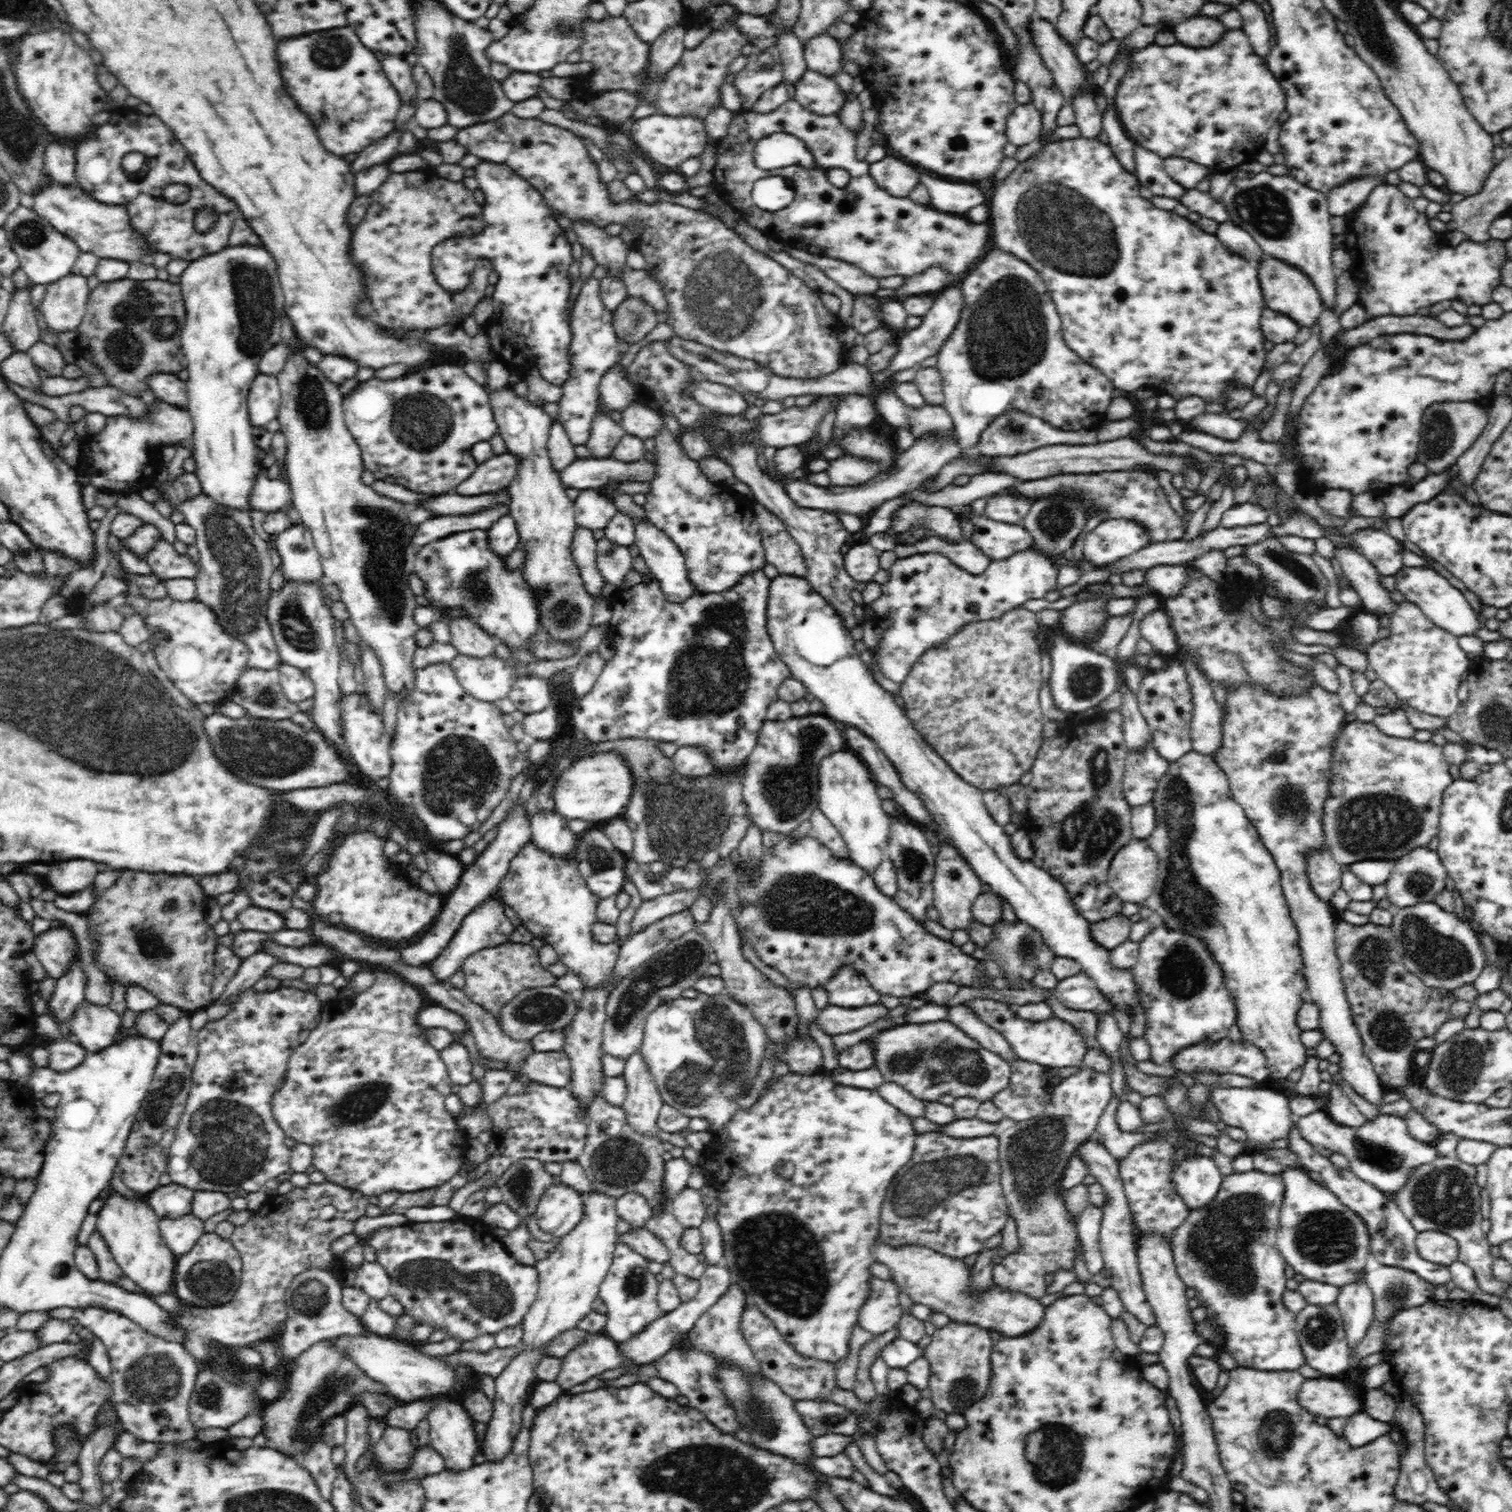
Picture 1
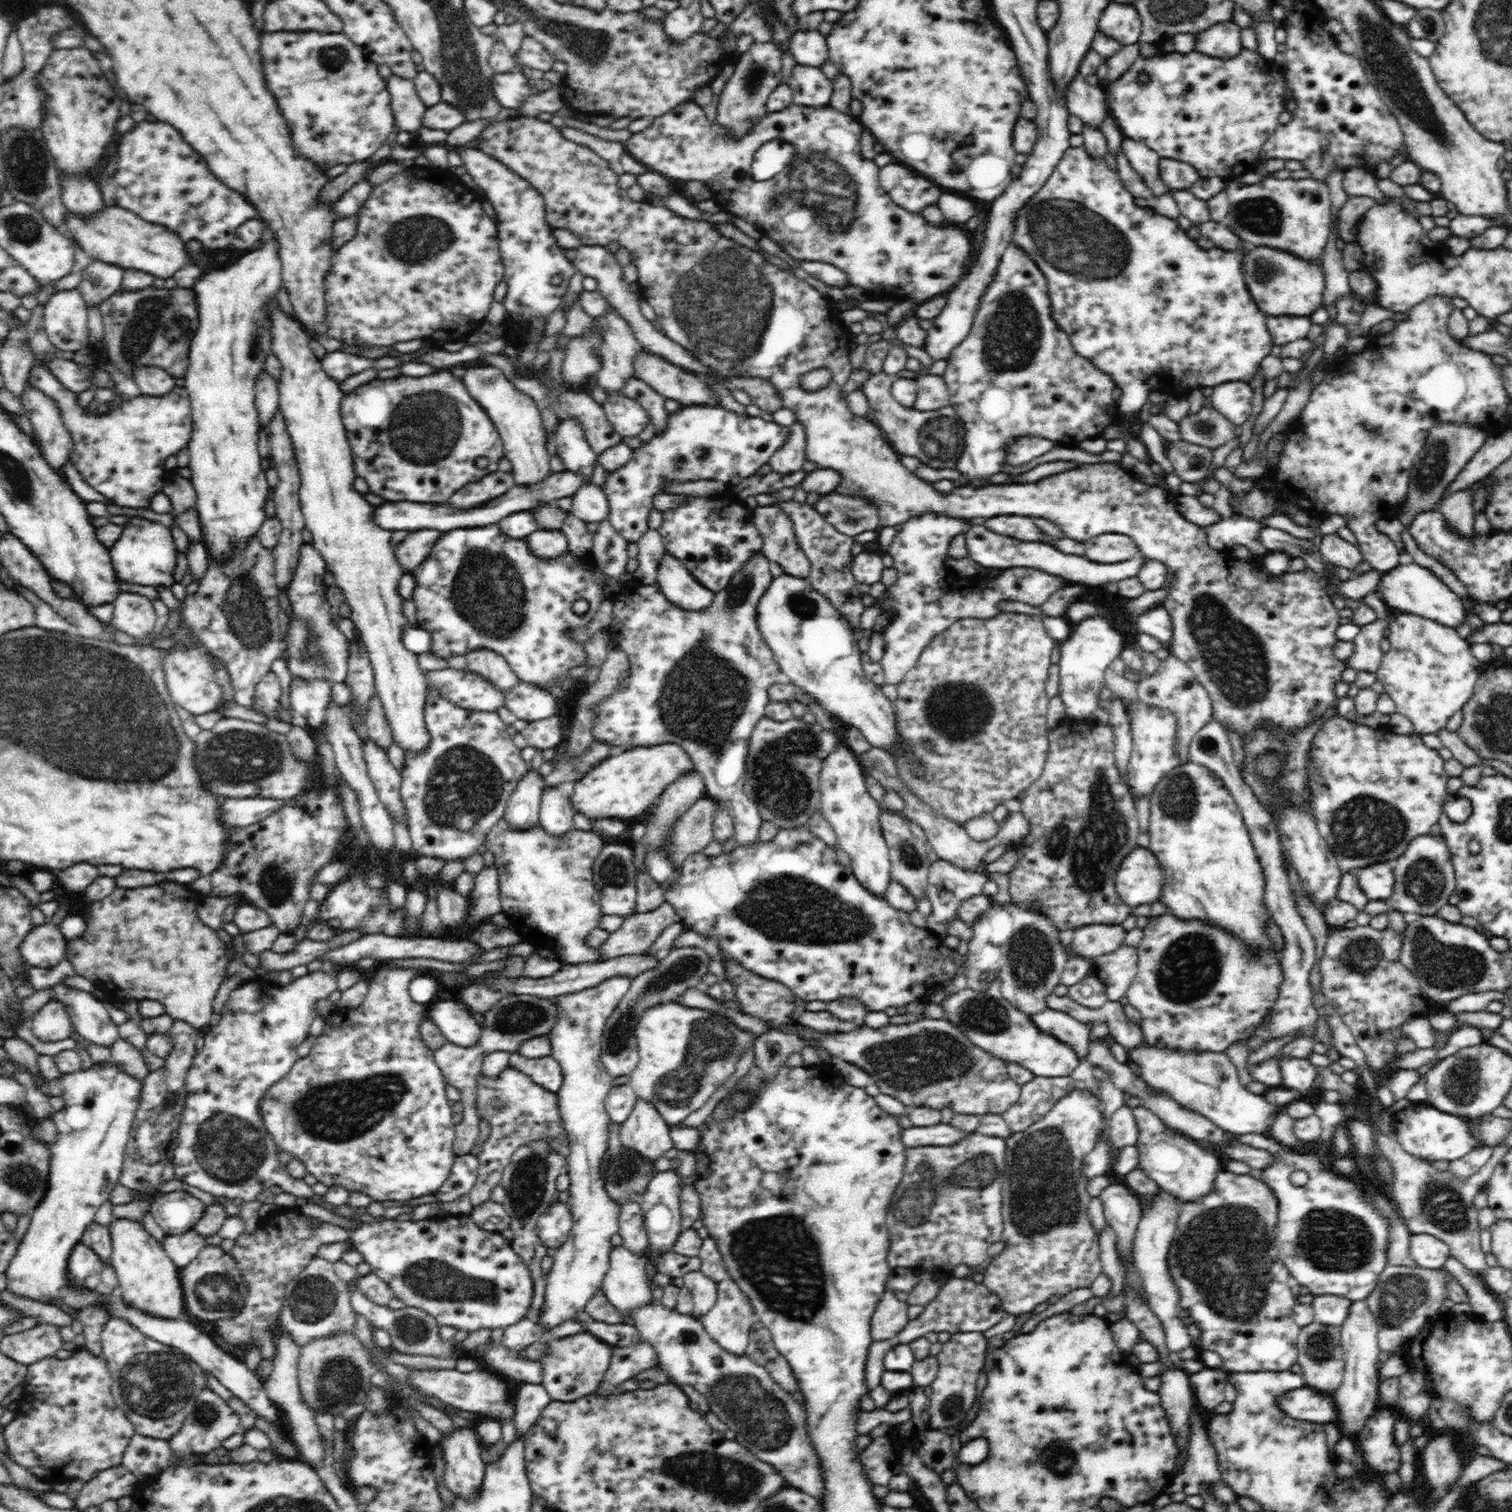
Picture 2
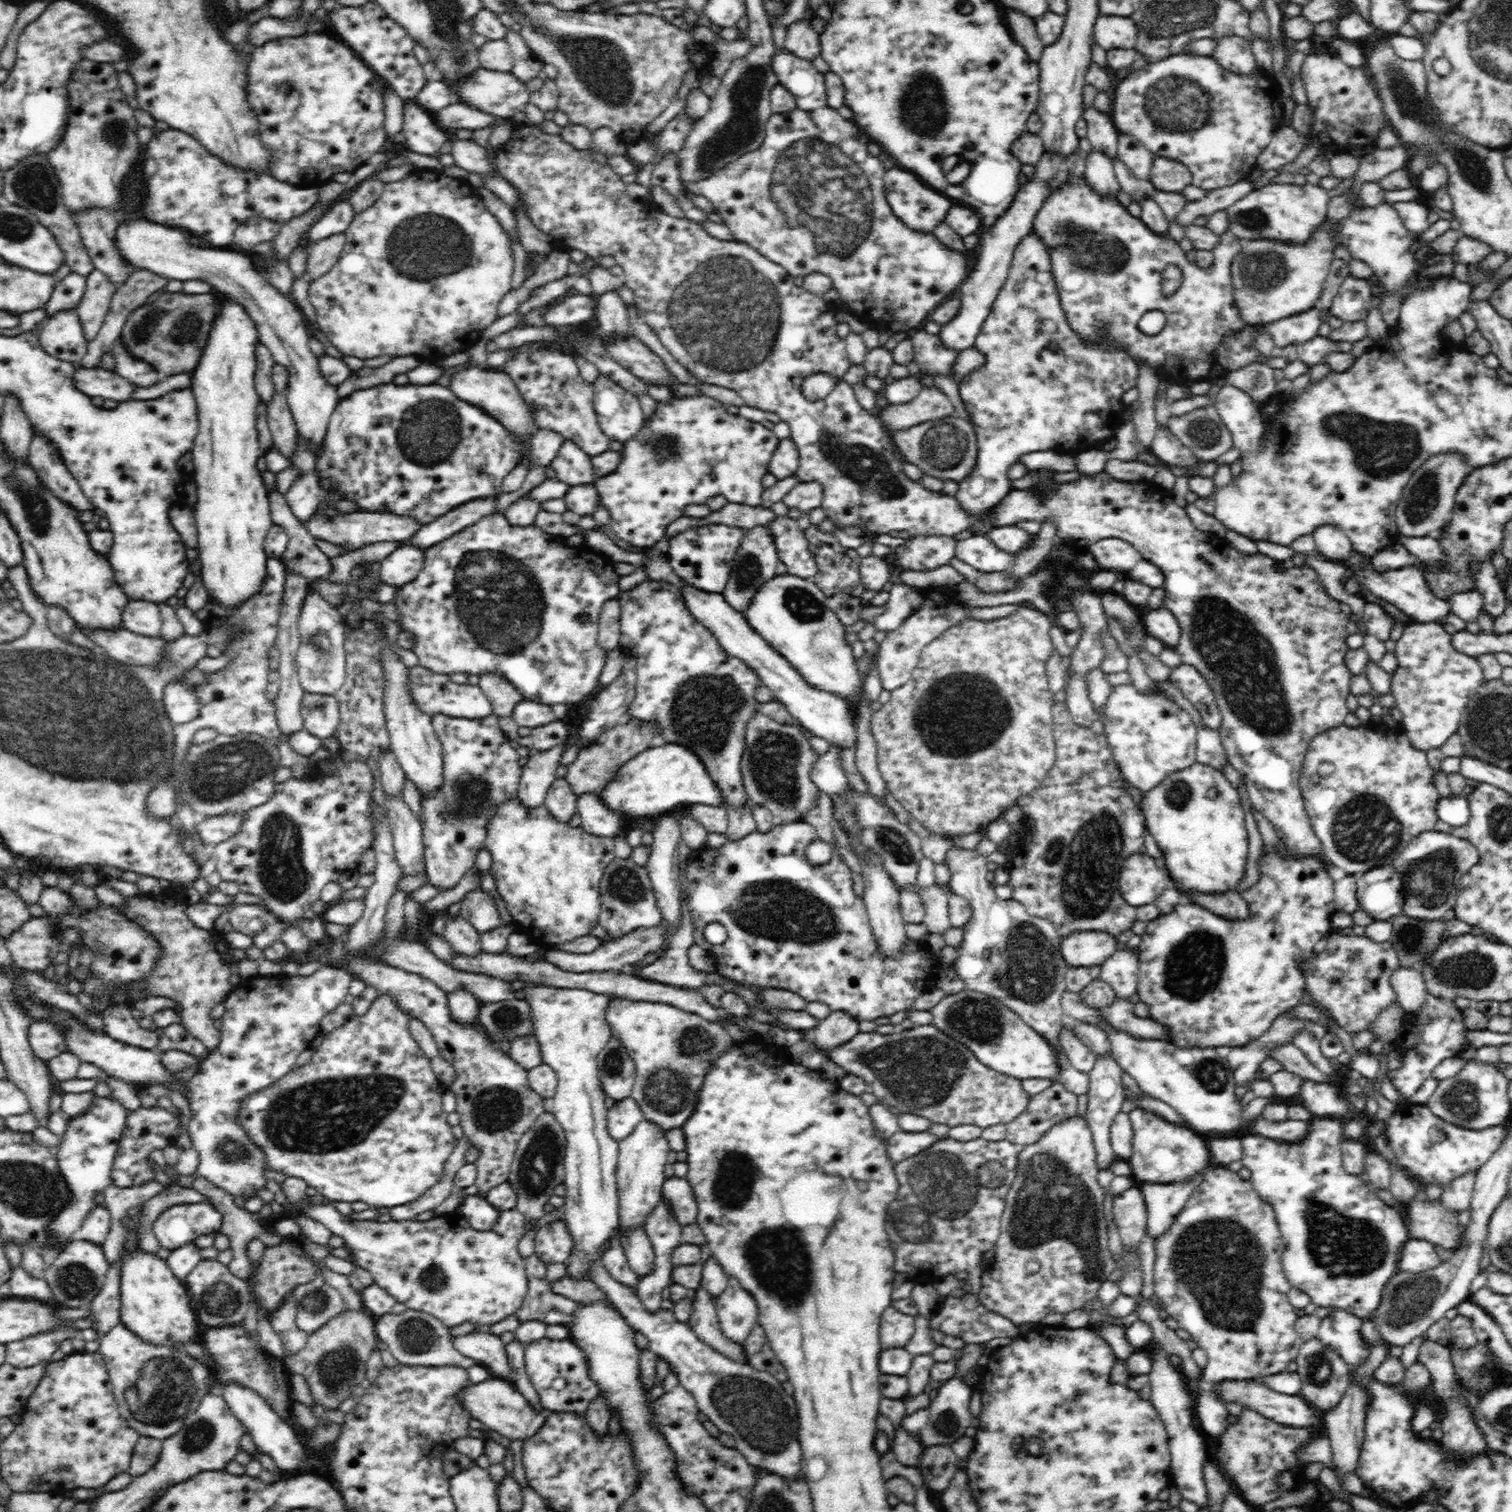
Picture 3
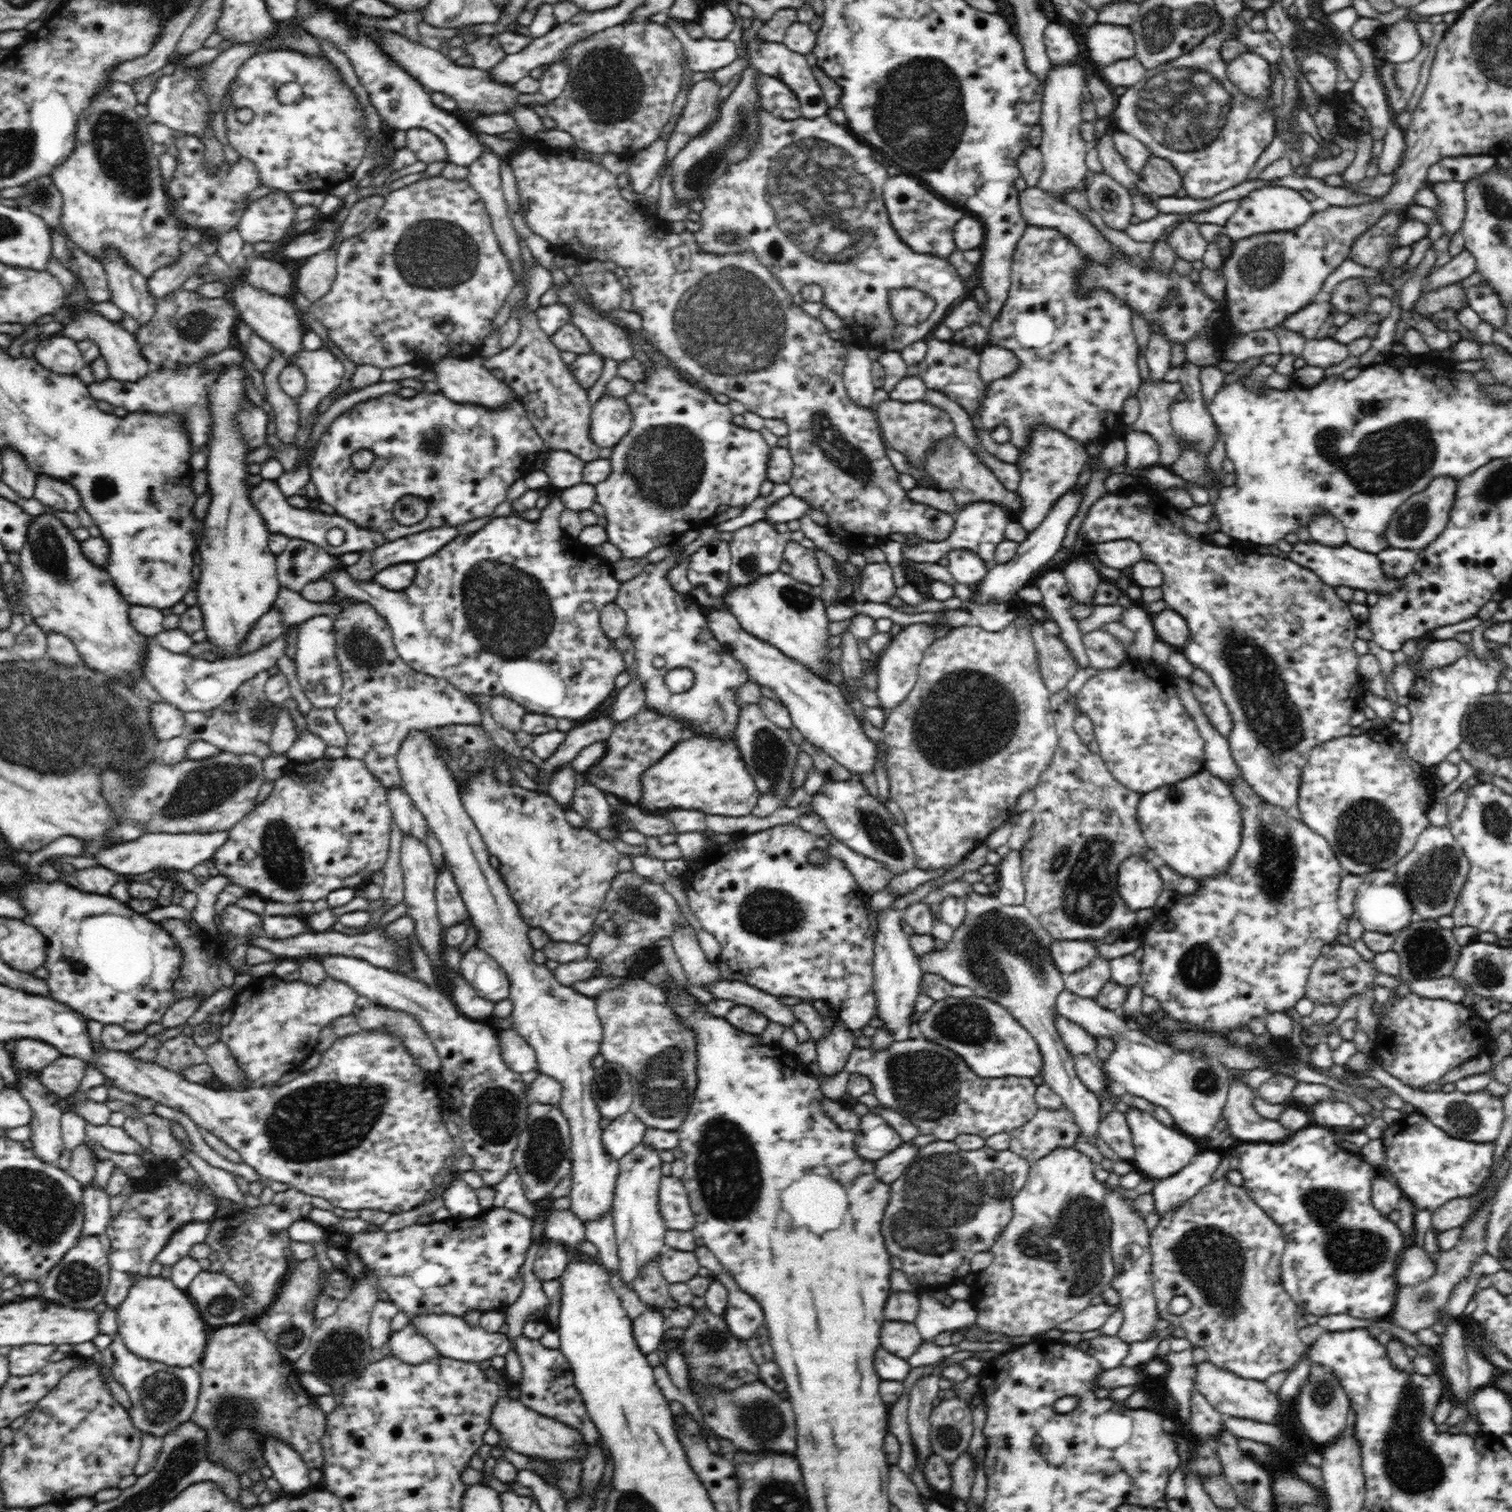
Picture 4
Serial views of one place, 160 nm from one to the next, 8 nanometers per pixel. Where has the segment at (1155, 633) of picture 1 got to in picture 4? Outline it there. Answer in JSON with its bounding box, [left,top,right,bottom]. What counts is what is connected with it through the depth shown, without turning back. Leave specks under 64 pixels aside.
[1151,608,1190,649]

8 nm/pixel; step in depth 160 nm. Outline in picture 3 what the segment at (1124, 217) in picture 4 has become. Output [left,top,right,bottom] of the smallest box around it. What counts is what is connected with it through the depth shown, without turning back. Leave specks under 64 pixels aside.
[1085,152,1123,198]

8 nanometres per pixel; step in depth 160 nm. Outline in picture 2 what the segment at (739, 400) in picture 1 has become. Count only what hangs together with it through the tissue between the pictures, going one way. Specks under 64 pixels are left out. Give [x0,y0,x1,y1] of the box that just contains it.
[634,354,719,405]

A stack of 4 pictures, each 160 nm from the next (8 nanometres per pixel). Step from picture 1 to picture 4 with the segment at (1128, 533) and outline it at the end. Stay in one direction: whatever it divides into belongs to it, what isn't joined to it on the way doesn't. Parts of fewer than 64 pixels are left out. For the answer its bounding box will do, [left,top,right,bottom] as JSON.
[1092,539,1143,570]

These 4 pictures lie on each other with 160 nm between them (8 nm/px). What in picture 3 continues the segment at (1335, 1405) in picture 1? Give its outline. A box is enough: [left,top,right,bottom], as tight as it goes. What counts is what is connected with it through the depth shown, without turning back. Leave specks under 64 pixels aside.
[1215,1379,1323,1428]

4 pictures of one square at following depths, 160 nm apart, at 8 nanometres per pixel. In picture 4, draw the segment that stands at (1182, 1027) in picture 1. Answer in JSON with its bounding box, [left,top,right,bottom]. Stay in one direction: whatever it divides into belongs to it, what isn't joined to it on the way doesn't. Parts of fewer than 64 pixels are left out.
[1139,776,1347,1035]

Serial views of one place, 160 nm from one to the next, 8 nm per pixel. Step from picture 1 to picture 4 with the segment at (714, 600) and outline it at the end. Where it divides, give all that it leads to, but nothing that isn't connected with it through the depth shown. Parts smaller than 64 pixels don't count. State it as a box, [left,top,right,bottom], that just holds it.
[614,520,788,741]

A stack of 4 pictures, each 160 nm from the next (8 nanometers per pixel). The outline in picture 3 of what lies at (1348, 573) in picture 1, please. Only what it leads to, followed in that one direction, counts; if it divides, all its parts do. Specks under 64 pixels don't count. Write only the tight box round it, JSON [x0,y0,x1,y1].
[1311,525,1354,562]

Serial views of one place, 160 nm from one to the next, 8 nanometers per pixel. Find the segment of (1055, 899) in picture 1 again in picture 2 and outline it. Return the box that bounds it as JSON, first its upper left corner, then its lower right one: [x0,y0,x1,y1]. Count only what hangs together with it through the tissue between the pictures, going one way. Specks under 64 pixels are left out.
[757,573,902,752]

